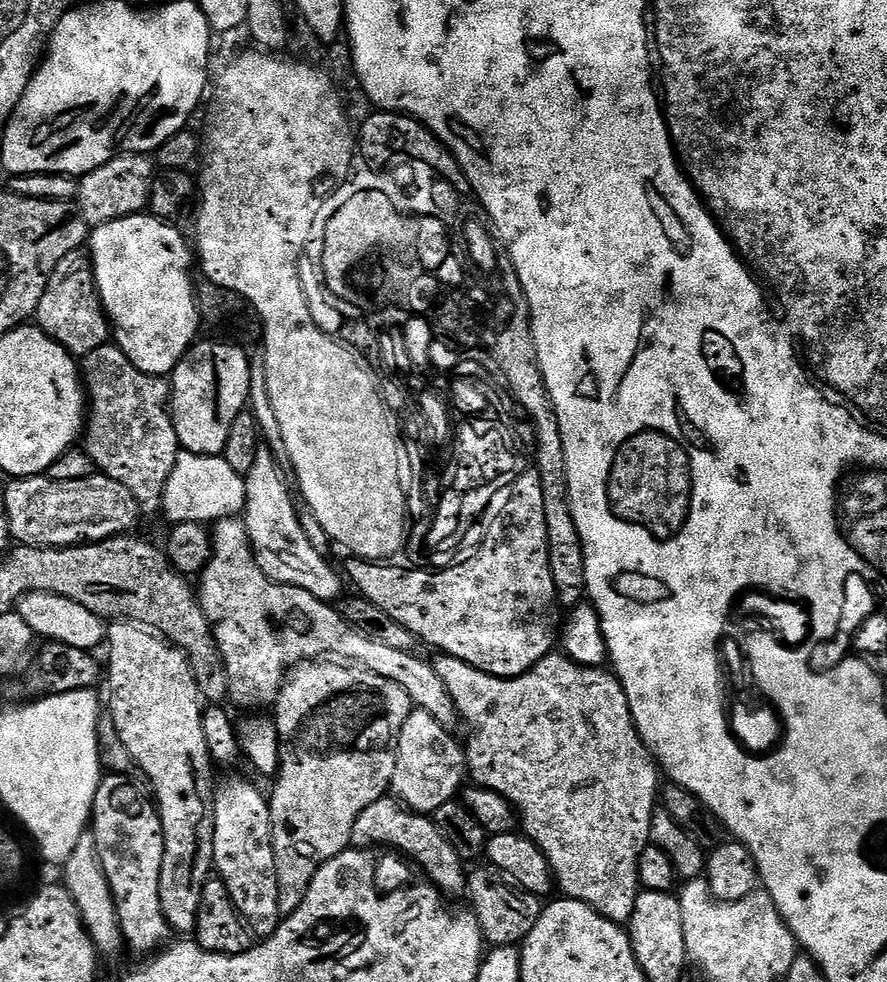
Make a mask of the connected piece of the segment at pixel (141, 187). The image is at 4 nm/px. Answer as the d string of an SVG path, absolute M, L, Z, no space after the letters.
M118 154L100 168L84 173L79 181L79 207L89 225L92 226L105 224L118 218L141 215L149 207L157 176L157 165L147 155Z

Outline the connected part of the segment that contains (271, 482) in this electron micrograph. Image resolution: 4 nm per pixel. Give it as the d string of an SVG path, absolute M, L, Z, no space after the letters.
M257 458L252 469L246 473L250 503L242 513L256 559L260 561L260 569L270 579L306 590L314 594L314 598L329 602L336 602L336 599L339 601L345 581L342 576L340 581L339 574L328 565L327 558L312 545L312 540L308 537L303 522L300 521L300 512L296 509L292 488L288 485L279 462L264 459Z

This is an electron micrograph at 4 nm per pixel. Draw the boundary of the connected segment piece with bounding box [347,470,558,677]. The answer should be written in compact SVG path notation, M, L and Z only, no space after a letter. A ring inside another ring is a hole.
M524 470L521 471L520 477L514 480L513 483L515 485L514 502L512 502L512 504L508 502L508 508L514 508L514 510L512 510L512 514L510 514L510 516L506 516L506 518L512 518L512 520L510 520L510 522L508 522L506 526L502 526L502 528L500 528L500 524L498 524L498 528L496 528L496 530L492 528L491 535L488 535L488 543L484 545L483 552L480 552L478 557L474 560L468 560L468 563L462 564L462 566L458 567L457 569L453 569L452 572L440 572L440 576L437 576L437 574L430 574L430 570L422 570L419 566L412 566L412 568L395 568L395 563L392 562L373 562L371 560L362 560L359 558L349 559L350 562L348 564L349 577L347 576L347 579L350 581L350 584L350 579L352 579L353 586L356 587L358 591L360 591L357 593L359 593L359 595L363 597L363 599L370 601L371 604L373 604L374 606L378 606L378 610L386 610L386 614L390 614L390 618L394 618L394 622L398 622L402 626L406 626L406 630L410 630L411 632L413 632L413 634L419 637L419 639L425 645L430 644L434 648L440 648L436 650L439 650L441 653L444 653L445 655L458 658L462 662L466 662L470 666L474 666L478 670L482 670L483 672L485 672L486 674L490 674L491 676L521 676L522 674L531 672L534 665L538 663L539 660L541 660L542 658L546 658L547 656L549 656L553 649L555 649L552 647L554 647L555 644L557 647L558 644L558 624L556 628L556 608L558 609L558 597L556 595L556 586L554 584L554 574L550 570L550 554L548 553L548 531L546 530L546 506L544 505L544 491L542 490L542 478L540 477L539 472L535 470L529 470L529 472L527 472L527 470ZM510 524L512 524L512 528L514 528L514 530L512 530L512 534L514 534L514 536L512 536L512 540L510 540L510 530L508 530L508 526L510 526Z

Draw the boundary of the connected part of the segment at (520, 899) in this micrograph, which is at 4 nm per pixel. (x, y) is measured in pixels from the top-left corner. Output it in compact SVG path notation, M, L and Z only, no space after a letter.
M483 866L477 872L468 872L466 896L472 899L471 907L480 918L484 939L489 945L501 948L507 944L523 945L524 939L534 930L542 911L541 897L526 892L504 873L491 866Z

